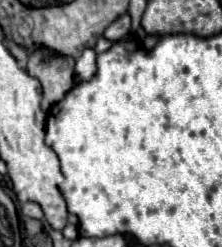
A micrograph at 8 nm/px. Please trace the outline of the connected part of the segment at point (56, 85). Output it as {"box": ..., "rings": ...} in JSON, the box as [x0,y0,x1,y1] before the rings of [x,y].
{"box":[27,58,75,112],"rings":[[[73,58],[53,60],[51,68],[27,68],[29,76],[33,76],[41,82],[41,88],[43,88],[41,108],[45,108],[45,112],[57,100],[61,100],[65,96],[65,92],[69,92],[73,88],[73,68],[75,68]]]}

